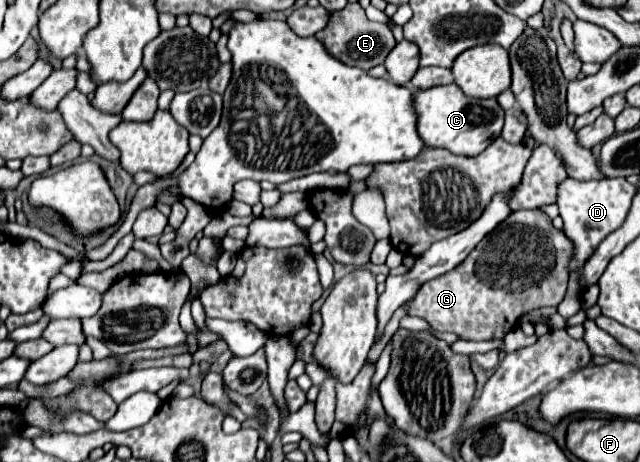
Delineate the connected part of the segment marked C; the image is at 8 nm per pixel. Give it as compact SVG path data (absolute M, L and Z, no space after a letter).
M457 84L433 86L413 94L413 110L417 112L417 132L427 146L447 148L453 154L477 156L501 134L503 108L495 98L471 98L461 92Z

